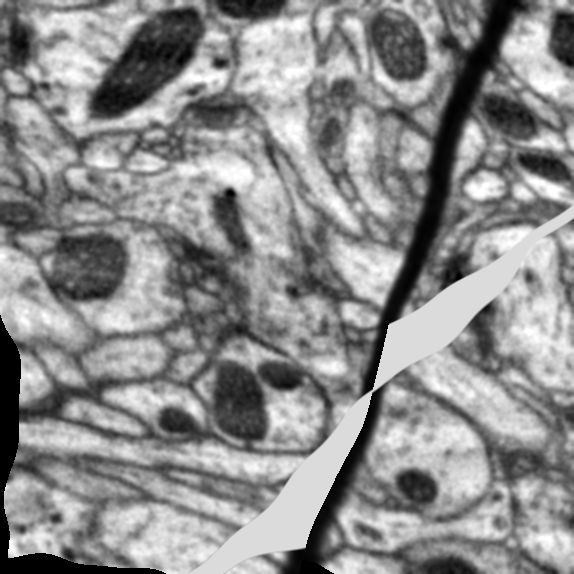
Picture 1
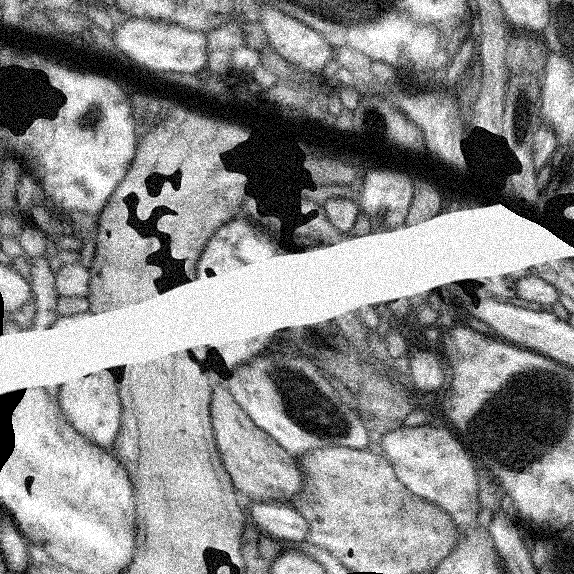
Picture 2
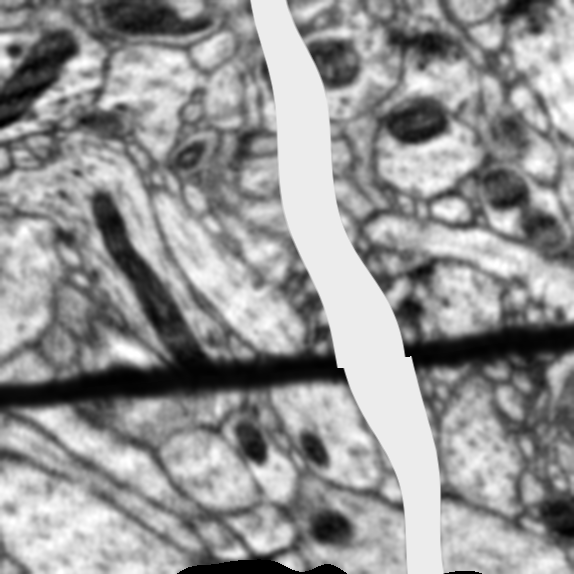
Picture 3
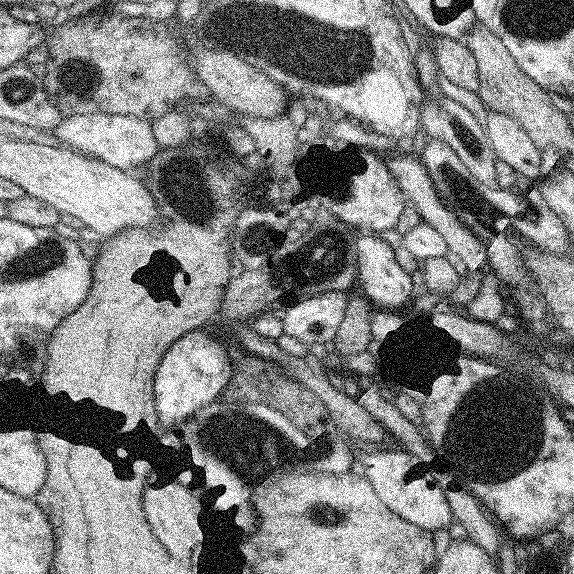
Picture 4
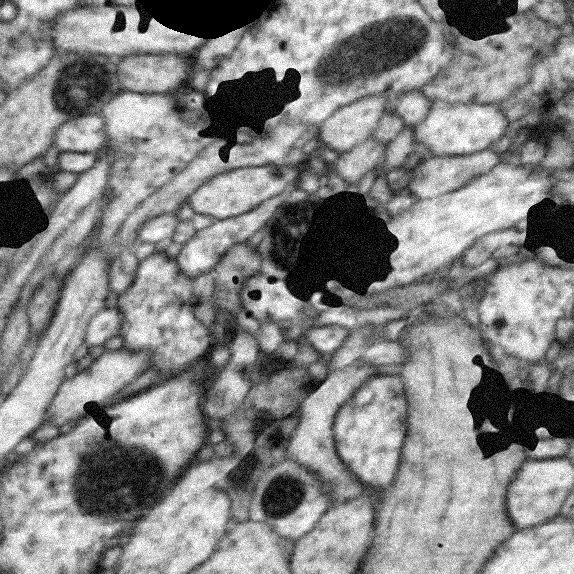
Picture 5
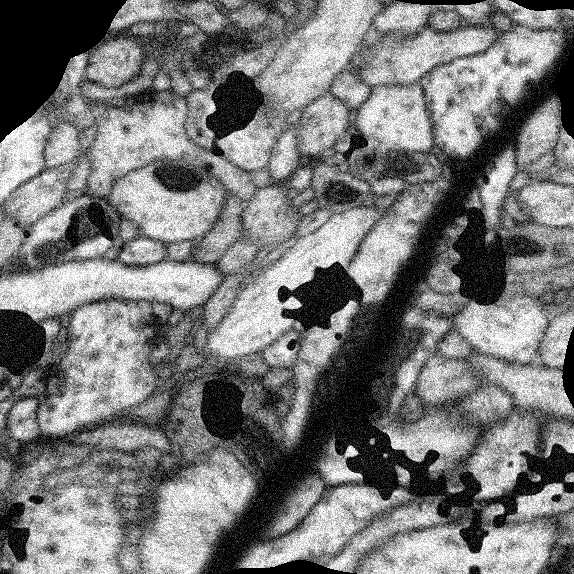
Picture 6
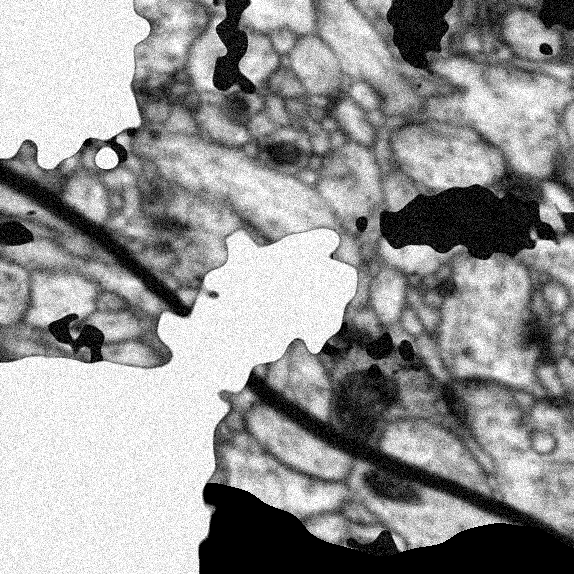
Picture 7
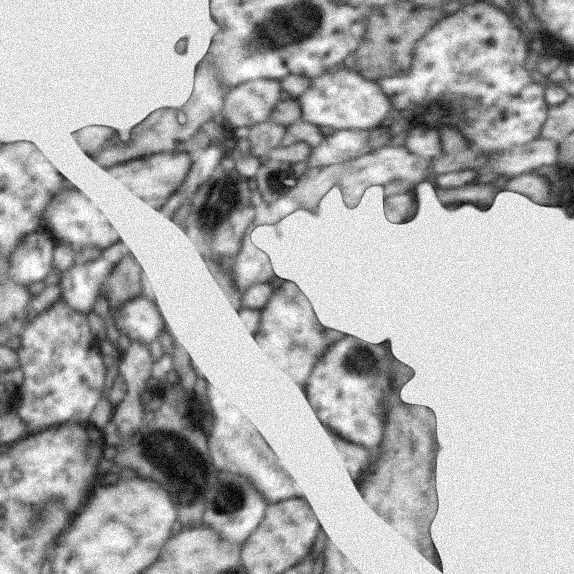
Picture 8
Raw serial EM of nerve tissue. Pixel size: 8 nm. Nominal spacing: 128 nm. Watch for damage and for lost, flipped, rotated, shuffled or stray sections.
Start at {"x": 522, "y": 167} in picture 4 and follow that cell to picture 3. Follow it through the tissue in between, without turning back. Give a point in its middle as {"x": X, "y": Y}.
{"x": 525, "y": 103}

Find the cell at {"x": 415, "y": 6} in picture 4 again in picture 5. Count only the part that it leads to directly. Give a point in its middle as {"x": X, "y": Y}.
{"x": 106, "y": 33}

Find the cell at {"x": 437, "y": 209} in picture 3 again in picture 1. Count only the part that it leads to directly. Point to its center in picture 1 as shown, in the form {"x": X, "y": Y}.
{"x": 487, "y": 186}

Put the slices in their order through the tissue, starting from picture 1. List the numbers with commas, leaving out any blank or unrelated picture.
1, 3, 6, 7, 8, 5, 2, 4

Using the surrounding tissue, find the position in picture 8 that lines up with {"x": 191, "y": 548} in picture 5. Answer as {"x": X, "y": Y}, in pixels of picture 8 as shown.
{"x": 142, "y": 546}

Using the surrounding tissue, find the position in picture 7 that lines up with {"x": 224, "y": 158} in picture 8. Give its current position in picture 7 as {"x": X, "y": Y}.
{"x": 343, "y": 129}

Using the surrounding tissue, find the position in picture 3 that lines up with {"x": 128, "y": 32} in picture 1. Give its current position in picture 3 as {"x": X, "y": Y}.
{"x": 20, "y": 52}

